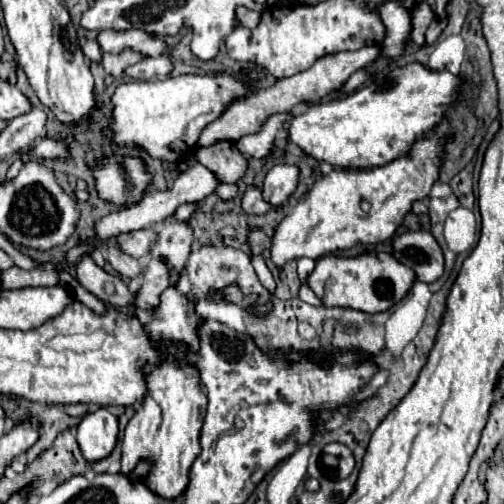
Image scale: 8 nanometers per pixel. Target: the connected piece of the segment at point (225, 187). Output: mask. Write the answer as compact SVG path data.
M220 184L218 188L216 188L216 196L220 198L220 200L234 200L234 196L238 194L238 184Z

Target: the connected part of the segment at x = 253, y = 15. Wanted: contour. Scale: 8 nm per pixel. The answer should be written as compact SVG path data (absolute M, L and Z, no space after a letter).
M236 10L236 18L240 18L240 26L256 28L260 22L260 14L256 10Z

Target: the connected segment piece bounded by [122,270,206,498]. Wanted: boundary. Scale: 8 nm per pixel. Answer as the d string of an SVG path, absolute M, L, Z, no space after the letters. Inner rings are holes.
M170 270L168 290L164 290L160 294L160 304L154 308L150 322L142 324L150 344L160 352L160 362L146 364L142 368L148 392L144 396L144 400L140 402L140 406L136 408L132 420L126 424L124 438L122 438L122 474L130 474L140 460L150 460L152 470L144 478L144 482L152 492L156 492L162 498L176 498L186 490L188 480L190 480L188 478L190 466L196 460L196 456L200 454L198 438L200 438L200 428L202 428L204 414L206 414L206 392L200 386L200 372L196 370L196 366L192 366L192 362L188 362L188 352L198 352L198 348L200 348L198 330L202 326L202 318L194 310L196 300L188 298L186 294L182 294L178 290L178 280L180 280L180 274L176 270Z

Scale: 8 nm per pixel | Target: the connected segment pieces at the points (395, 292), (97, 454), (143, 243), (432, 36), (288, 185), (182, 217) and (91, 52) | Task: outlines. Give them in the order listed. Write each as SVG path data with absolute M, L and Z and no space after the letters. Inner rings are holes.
M386 252L360 254L354 258L334 256L334 254L324 256L316 260L316 266L308 276L308 286L320 298L322 306L354 308L368 314L390 310L396 302L400 302L406 296L406 292L412 288L414 282L416 274Z
M108 408L88 412L76 426L76 440L86 460L106 458L118 440L118 418Z
M134 230L128 234L116 236L116 244L120 250L124 250L124 254L132 258L142 258L150 252L150 244L154 244L156 238L158 234L154 230Z
M446 18L444 20L434 20L430 26L428 26L428 30L426 30L426 34L424 34L424 38L426 38L426 46L432 46L436 40L438 40L438 36L440 36L440 32L442 32L442 28L446 26Z
M288 164L274 166L264 178L264 186L262 186L264 200L272 208L276 208L278 204L282 204L282 202L286 202L290 198L290 194L298 186L298 180L300 180L300 176L298 176L296 166L288 166Z
M186 203L180 205L175 213L174 218L176 218L177 222L188 222L192 213L200 208L199 203Z
M94 40L86 42L82 50L84 50L84 54L86 54L86 58L88 58L88 60L92 60L92 62L100 62L100 60L102 60L102 52L100 52L100 46L98 46Z

